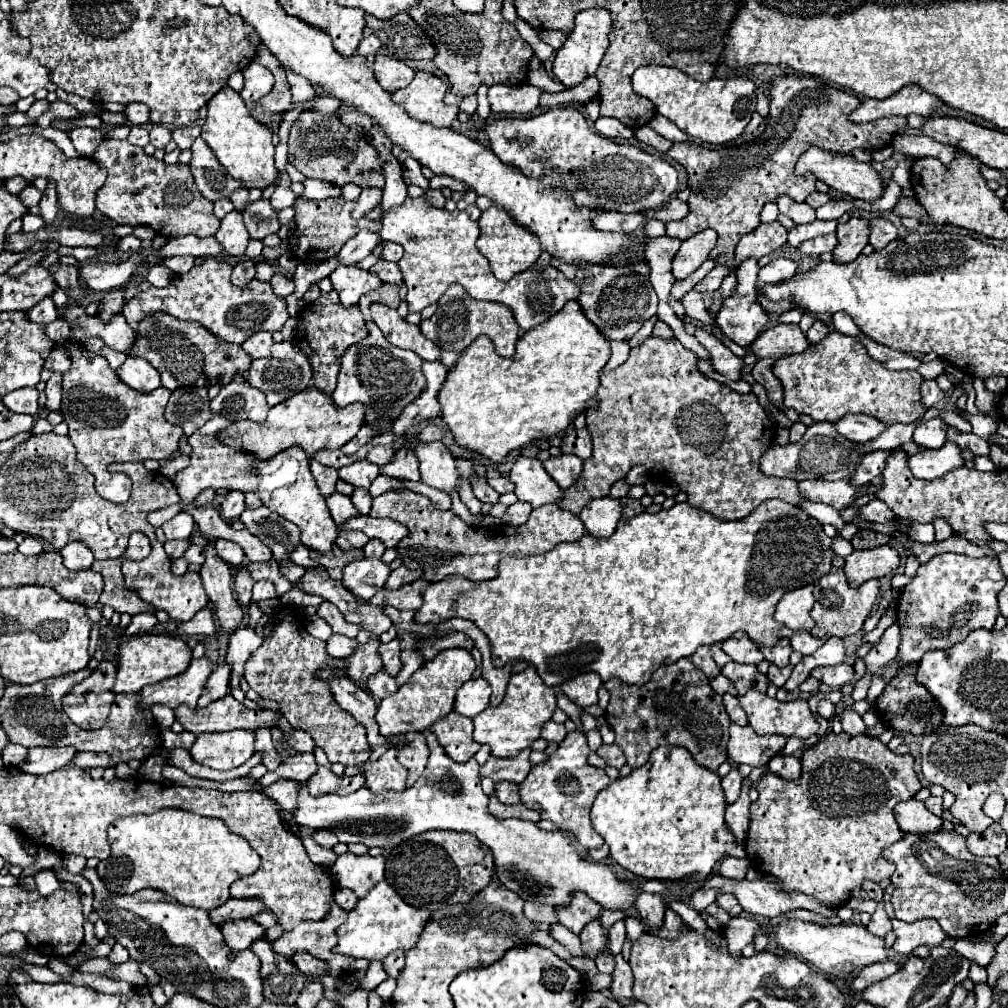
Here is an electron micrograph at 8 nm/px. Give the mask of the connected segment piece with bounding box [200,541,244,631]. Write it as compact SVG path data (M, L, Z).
M208 541L202 549L204 549L204 555L206 555L206 561L202 563L200 577L202 577L202 583L204 583L206 595L212 601L212 605L216 607L216 617L218 617L220 629L232 631L244 621L244 611L236 603L236 597L234 597L234 591L232 591L230 565L224 563L220 559L220 555L216 555L214 541Z

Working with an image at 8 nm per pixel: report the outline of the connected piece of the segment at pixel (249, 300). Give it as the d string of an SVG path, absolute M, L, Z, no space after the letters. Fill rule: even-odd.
M206 259L202 265L194 265L188 273L176 275L168 287L150 287L148 291L138 293L124 305L122 313L134 329L146 313L166 311L176 319L202 323L210 333L228 343L244 343L250 335L258 331L280 331L290 317L286 309L286 299L278 297L272 291L270 283L258 279L252 279L244 287L236 287L230 283L230 273L232 265L224 259Z

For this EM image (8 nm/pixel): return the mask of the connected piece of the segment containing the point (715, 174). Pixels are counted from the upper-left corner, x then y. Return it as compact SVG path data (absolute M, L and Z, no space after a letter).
M774 77L770 87L768 123L762 137L758 137L754 145L742 143L706 149L704 145L690 141L674 143L668 155L682 163L688 171L692 195L688 199L690 213L676 223L668 223L666 235L688 239L698 231L714 229L718 233L718 243L710 257L720 257L718 263L732 265L736 243L760 225L760 211L764 203L776 203L780 195L788 195L800 203L816 191L816 179L810 179L810 175L794 175L798 157L810 145L836 153L852 153L854 149L878 151L888 147L892 139L908 127L906 117L882 117L874 123L852 123L848 113L852 113L860 103L862 101L852 93L834 87L820 87L820 81L814 77Z

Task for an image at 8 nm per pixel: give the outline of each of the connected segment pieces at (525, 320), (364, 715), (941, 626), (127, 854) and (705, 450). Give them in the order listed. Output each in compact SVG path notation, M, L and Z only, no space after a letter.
M406 197L400 207L392 209L384 217L380 237L404 247L404 257L398 261L398 267L408 287L408 311L422 311L424 307L436 303L450 283L460 283L474 299L498 301L508 305L518 325L524 331L530 331L532 327L558 313L566 301L578 299L578 285L568 281L562 271L552 265L532 265L528 271L516 273L510 281L498 281L490 271L488 259L476 249L475 242L479 234L478 222L472 221L466 211L436 209L428 205L424 197Z
M328 667L324 671L320 671L320 677L322 679L330 679L332 693L336 695L336 701L340 703L340 707L344 707L352 717L356 717L366 727L366 731L368 731L368 745L370 747L406 743L406 735L396 735L396 739L384 739L384 735L380 735L378 723L374 719L376 701L372 699L372 695L368 691L360 689L356 683L352 683L352 679L334 677Z
M942 553L920 565L916 577L900 591L896 599L896 623L900 625L900 649L894 659L898 671L918 663L926 651L948 649L964 641L974 629L992 629L998 609L998 593L1006 579L1000 575L996 557L978 557Z
M164 809L152 815L132 815L108 827L112 853L100 861L96 871L110 891L136 893L152 887L172 895L182 905L212 911L230 899L230 885L254 873L260 865L258 853L250 843L232 835L220 819L192 815L190 811Z
M648 337L638 347L630 349L630 357L616 367L614 371L602 373L598 399L610 399L606 409L588 409L586 411L586 429L592 435L592 457L584 459L580 479L574 487L562 489L558 507L568 509L570 513L580 513L582 507L596 497L606 497L612 483L624 479L624 475L636 467L646 467L652 475L662 475L662 481L676 485L688 495L688 503L696 509L712 513L722 521L744 519L752 509L756 509L766 499L782 499L786 503L798 505L804 501L794 479L776 479L760 471L758 461L774 443L776 427L766 415L764 407L758 403L754 393L736 393L724 383L718 383L704 375L698 369L696 353L688 351L676 339Z

